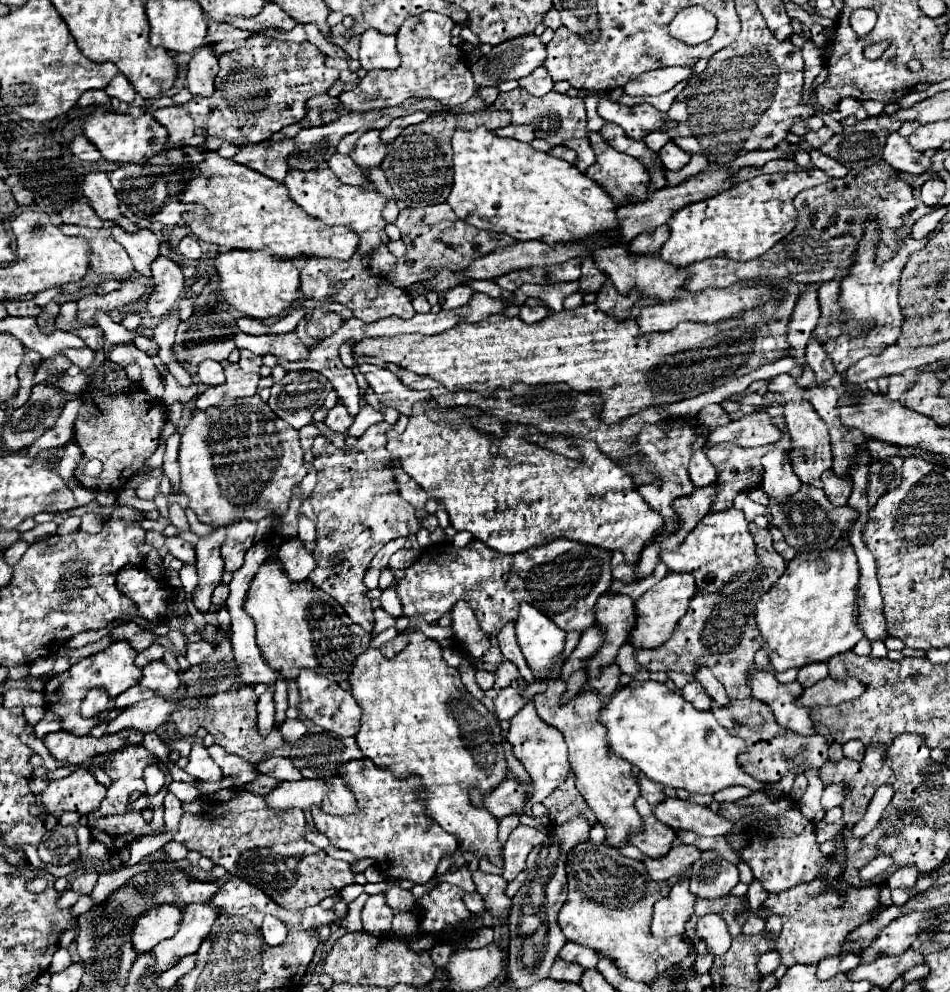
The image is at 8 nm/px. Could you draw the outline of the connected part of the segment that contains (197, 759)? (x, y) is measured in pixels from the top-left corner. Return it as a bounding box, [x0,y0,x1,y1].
[185,743,223,781]

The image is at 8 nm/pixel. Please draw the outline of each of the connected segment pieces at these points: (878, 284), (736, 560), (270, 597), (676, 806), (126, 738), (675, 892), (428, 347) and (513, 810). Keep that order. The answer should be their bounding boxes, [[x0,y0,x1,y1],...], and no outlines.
[[825,201,933,375],[661,509,759,593],[245,561,371,681],[653,797,731,837],[45,729,143,767],[651,879,695,939],[353,281,799,425],[471,779,529,819]]

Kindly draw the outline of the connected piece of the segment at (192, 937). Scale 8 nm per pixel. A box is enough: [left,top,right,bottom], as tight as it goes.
[149,903,219,973]

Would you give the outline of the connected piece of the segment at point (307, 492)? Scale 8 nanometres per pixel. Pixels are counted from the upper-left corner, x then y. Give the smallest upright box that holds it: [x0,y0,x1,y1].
[301,469,317,500]

